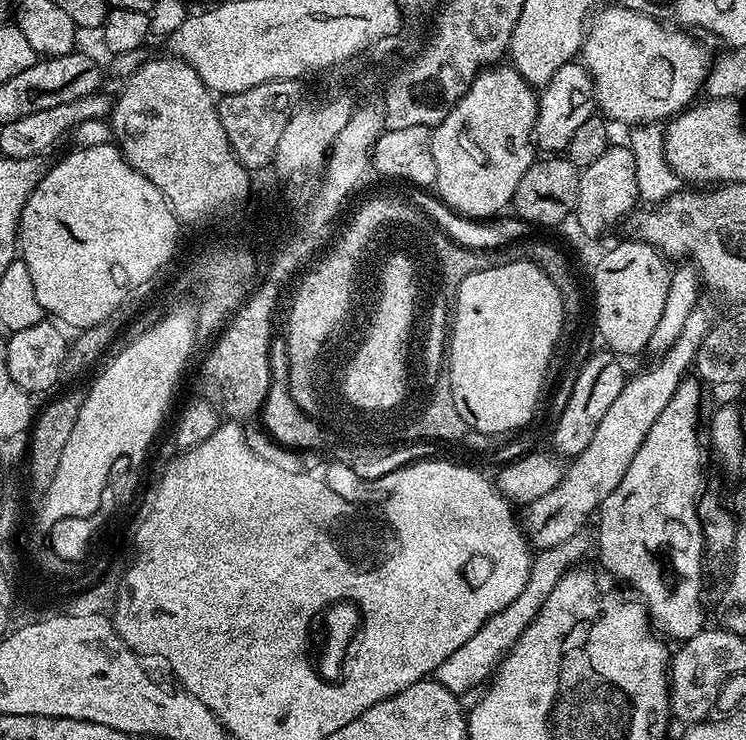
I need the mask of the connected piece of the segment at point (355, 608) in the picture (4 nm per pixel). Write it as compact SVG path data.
M336 596L336 600L324 600L320 612L310 618L308 627L308 668L316 680L324 682L324 688L344 688L348 684L352 664L362 651L364 628L368 628L368 612L356 596Z

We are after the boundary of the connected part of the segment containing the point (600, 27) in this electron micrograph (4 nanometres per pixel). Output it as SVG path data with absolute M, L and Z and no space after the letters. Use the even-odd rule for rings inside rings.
M601 7L587 25L582 49L582 63L592 79L595 107L609 121L617 120L627 126L664 122L683 112L705 87L705 77L696 76L696 44L688 36L691 35L687 31L641 16L629 8Z

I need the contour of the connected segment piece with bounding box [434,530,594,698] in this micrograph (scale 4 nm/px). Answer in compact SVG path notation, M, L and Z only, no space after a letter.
M581 530L578 534L574 534L574 538L566 538L566 542L562 542L556 548L545 548L539 553L540 556L531 561L530 571L528 573L528 581L522 590L522 594L518 594L518 598L514 602L510 602L510 606L506 606L502 610L498 610L487 620L486 623L478 630L478 634L473 634L469 640L462 646L458 646L458 650L454 650L454 654L450 654L450 658L446 658L446 662L442 662L442 666L438 666L434 673L434 678L442 686L446 686L446 690L453 692L456 697L463 697L463 692L472 692L480 683L487 681L489 677L495 673L496 665L514 646L514 642L518 642L518 638L526 630L526 626L530 626L530 622L538 614L538 610L542 610L542 602L546 602L546 598L550 598L550 590L554 590L554 586L563 578L565 572L569 568L579 565L580 560L594 548L594 540L587 536L587 531Z

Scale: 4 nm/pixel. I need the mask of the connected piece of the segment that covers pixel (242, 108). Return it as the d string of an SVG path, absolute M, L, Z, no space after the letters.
M275 80L254 86L250 90L219 97L216 105L218 118L221 119L233 154L247 169L264 168L267 164L269 167L273 163L278 138L282 138L282 130L286 130L288 119L297 107L300 86L294 80Z

